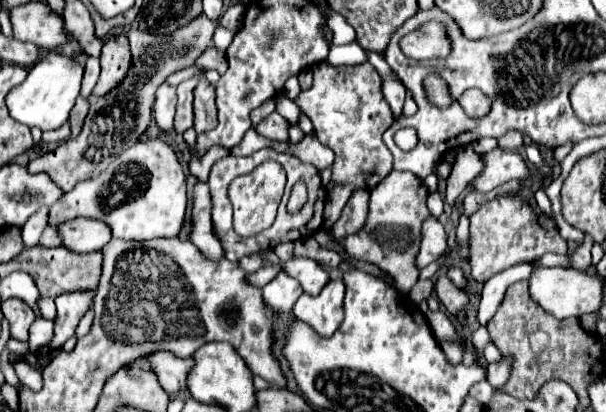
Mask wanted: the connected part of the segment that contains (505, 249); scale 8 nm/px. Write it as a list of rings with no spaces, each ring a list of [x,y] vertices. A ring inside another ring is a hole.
[[[519,194],[499,196],[487,204],[483,204],[471,216],[471,276],[477,282],[485,282],[497,272],[503,272],[521,262],[535,262],[545,252],[553,254],[569,254],[567,242],[561,238],[555,222],[531,208],[529,200]]]

